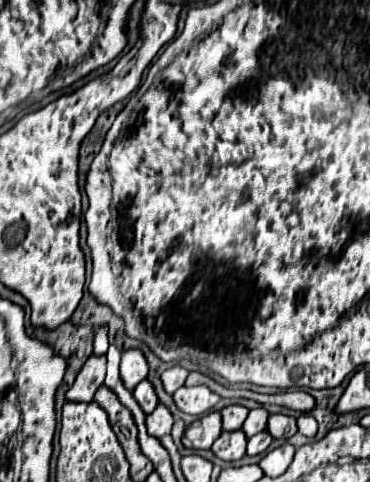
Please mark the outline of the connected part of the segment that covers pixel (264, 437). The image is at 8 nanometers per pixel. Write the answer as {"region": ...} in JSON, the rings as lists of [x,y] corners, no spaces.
{"region":[[[268,430],[258,432],[256,436],[248,438],[248,450],[246,450],[246,454],[248,454],[248,456],[256,456],[256,454],[264,452],[264,450],[270,446],[270,442],[272,442],[272,436],[270,436]]]}

